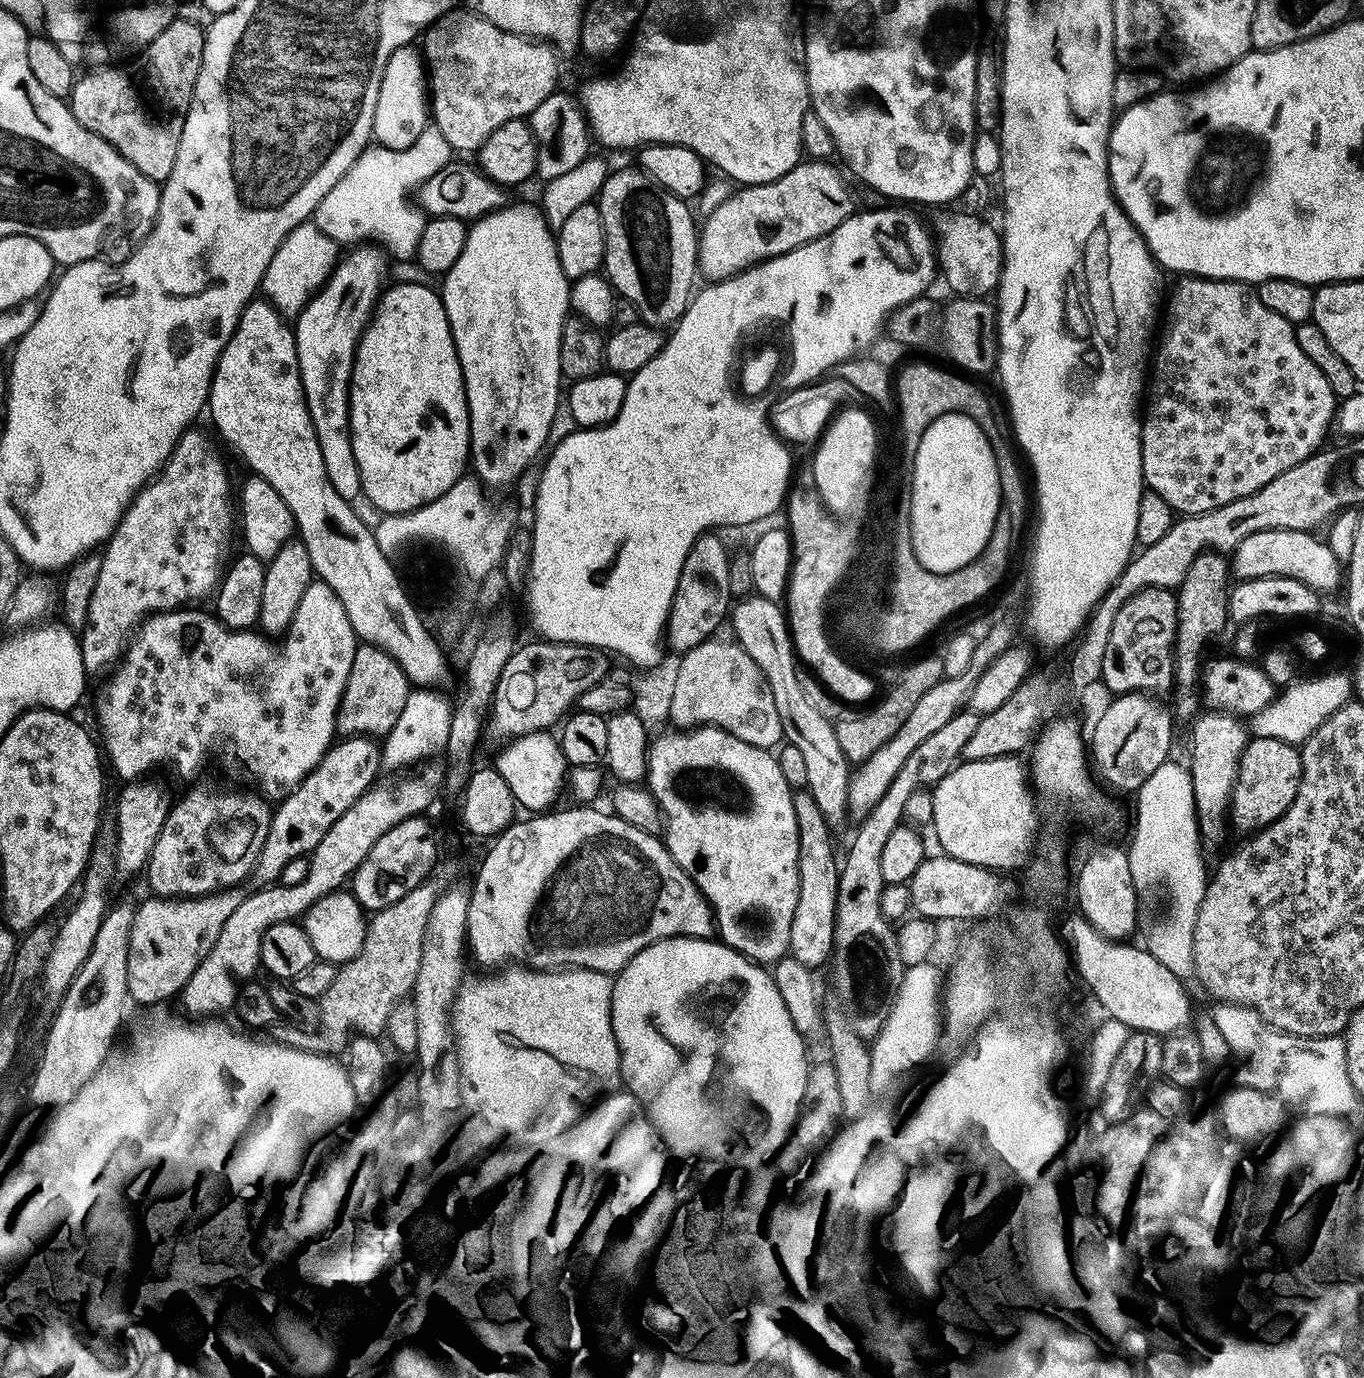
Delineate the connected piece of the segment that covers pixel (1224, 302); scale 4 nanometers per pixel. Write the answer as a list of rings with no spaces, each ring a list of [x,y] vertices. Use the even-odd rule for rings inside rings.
[[[1181,275],[1180,280],[1172,288],[1172,297],[1167,297],[1168,317],[1163,317],[1164,333],[1160,336],[1160,349],[1155,349],[1154,363],[1150,368],[1150,387],[1146,392],[1146,407],[1142,412],[1140,426],[1140,449],[1142,450],[1142,470],[1144,483],[1151,491],[1162,494],[1166,502],[1170,502],[1173,513],[1185,516],[1197,516],[1210,510],[1218,510],[1218,506],[1226,506],[1226,502],[1234,502],[1236,498],[1246,498],[1246,494],[1254,494],[1266,486],[1266,482],[1274,482],[1278,474],[1286,474],[1294,466],[1301,464],[1321,451],[1324,439],[1328,436],[1328,427],[1333,427],[1338,411],[1338,397],[1330,390],[1330,382],[1326,382],[1322,370],[1306,358],[1302,346],[1298,346],[1296,329],[1286,318],[1274,314],[1262,303],[1259,291],[1239,280],[1211,280],[1205,276]]]

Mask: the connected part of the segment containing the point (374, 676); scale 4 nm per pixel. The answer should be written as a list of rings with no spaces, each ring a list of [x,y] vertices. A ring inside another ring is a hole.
[[[361,643],[354,654],[354,666],[350,666],[350,678],[336,715],[337,733],[344,738],[358,735],[385,737],[398,722],[406,707],[406,698],[413,690],[414,686],[406,678],[402,666],[398,666],[398,662],[394,662],[386,650]]]

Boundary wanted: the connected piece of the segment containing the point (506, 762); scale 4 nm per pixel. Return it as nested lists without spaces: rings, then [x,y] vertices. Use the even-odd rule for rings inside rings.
[[[547,731],[517,736],[503,745],[504,749],[496,756],[494,767],[506,778],[512,797],[521,809],[529,808],[532,814],[543,814],[553,807],[552,804],[566,788],[566,761],[560,753],[560,745],[555,735]]]

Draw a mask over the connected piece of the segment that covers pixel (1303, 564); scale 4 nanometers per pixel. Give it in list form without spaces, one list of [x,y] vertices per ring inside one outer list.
[[[1262,530],[1258,534],[1250,534],[1245,538],[1235,552],[1230,556],[1230,572],[1237,581],[1257,580],[1263,576],[1289,576],[1295,580],[1301,580],[1306,586],[1310,586],[1317,594],[1332,592],[1342,584],[1342,560],[1335,556],[1333,545],[1320,540],[1311,531],[1299,532],[1298,530]]]

